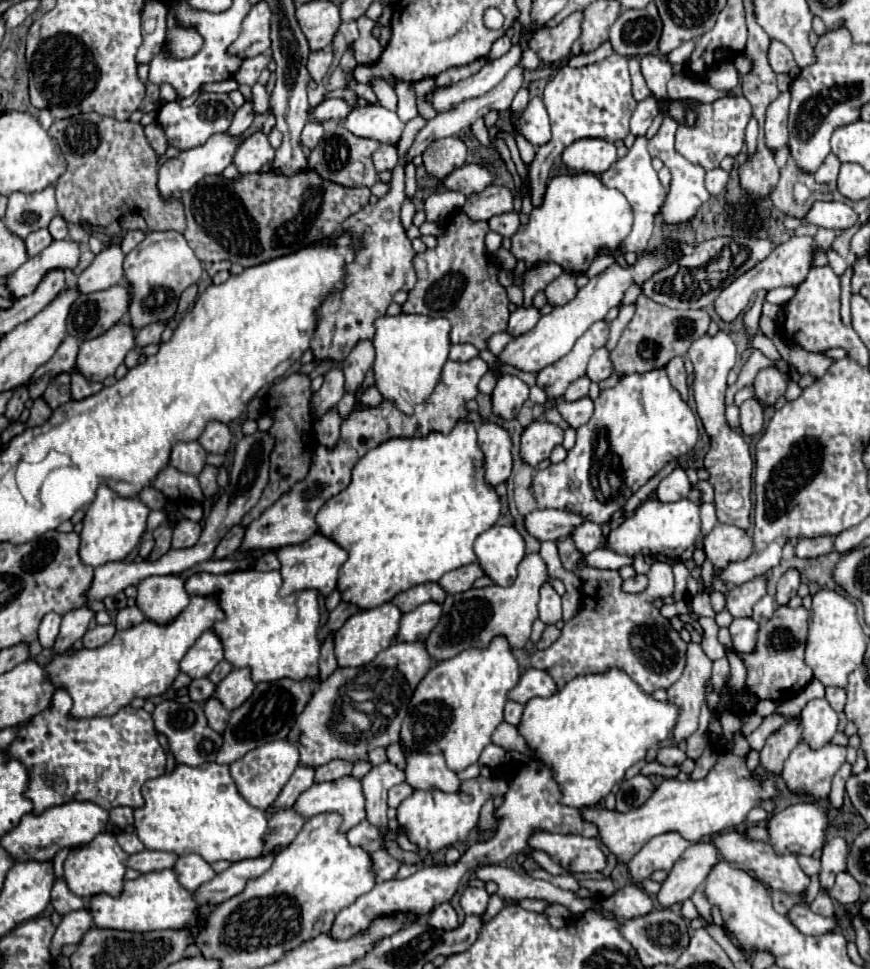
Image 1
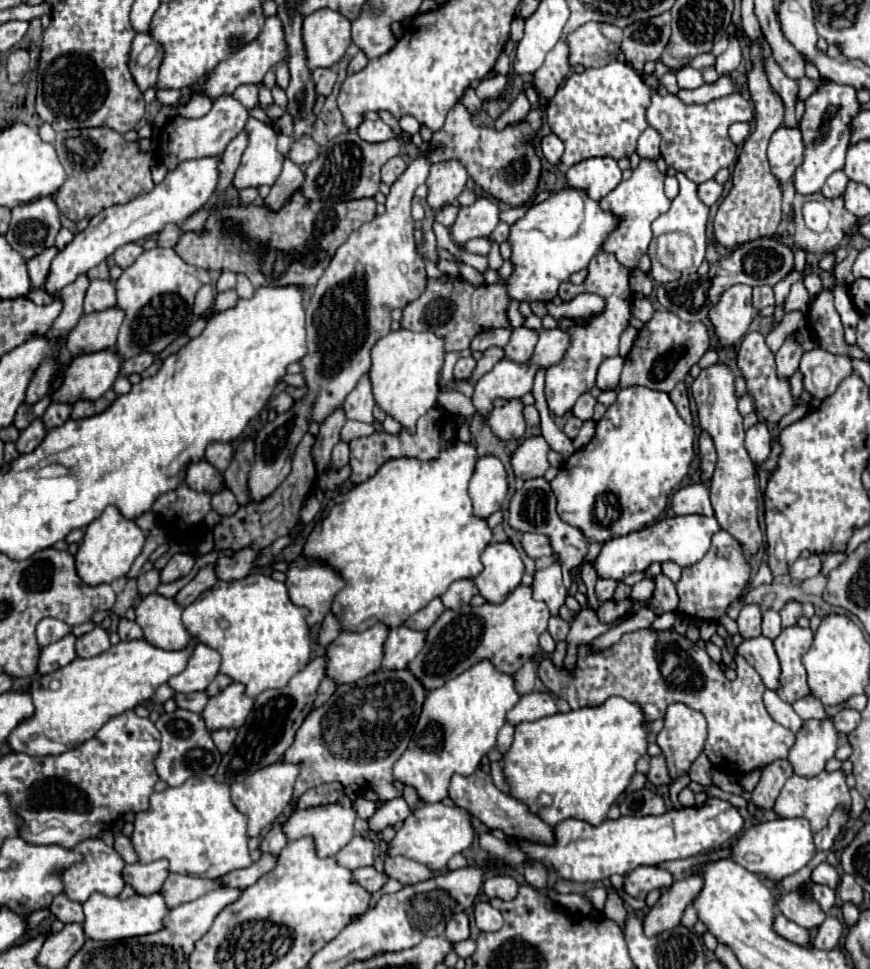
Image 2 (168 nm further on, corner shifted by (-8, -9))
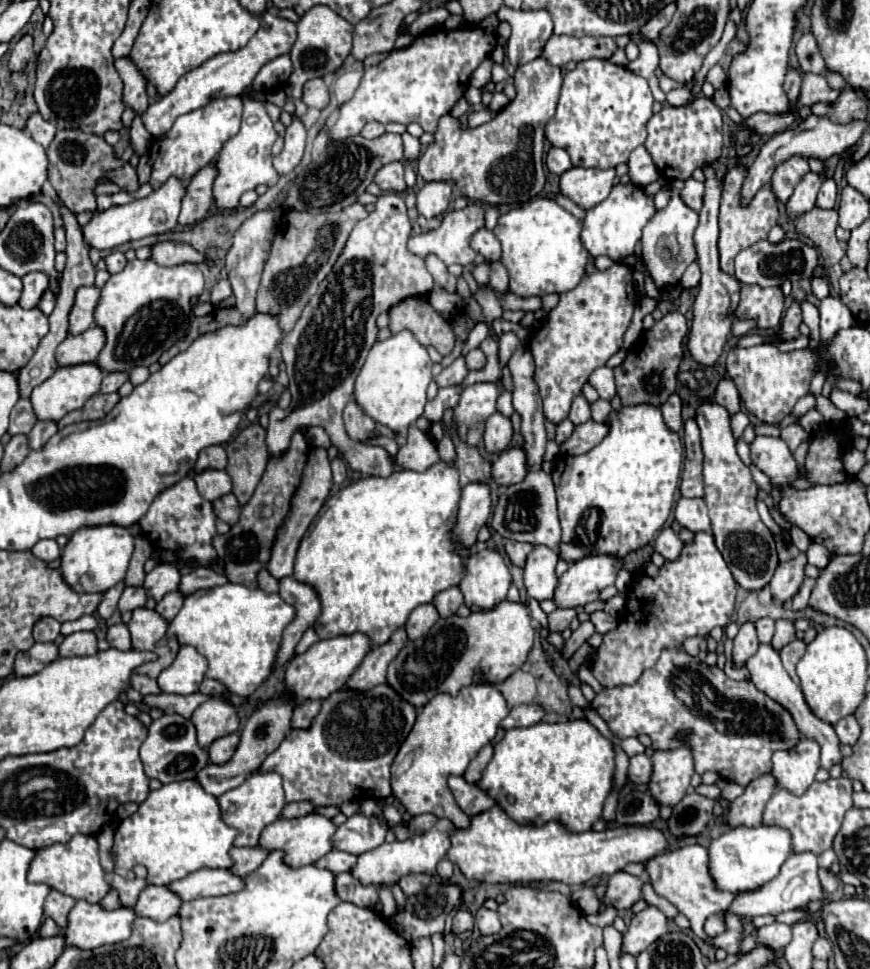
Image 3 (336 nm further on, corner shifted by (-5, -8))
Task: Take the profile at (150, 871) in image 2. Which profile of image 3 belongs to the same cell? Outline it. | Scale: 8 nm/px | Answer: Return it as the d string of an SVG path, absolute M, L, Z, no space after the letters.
M136 866L134 872L136 872L136 878L132 878L132 880L130 880L130 878L122 878L122 876L118 876L116 872L106 874L108 886L118 892L118 898L120 898L122 906L126 906L126 908L132 908L132 906L136 904L138 894L140 894L140 892L144 890L144 886L146 886L146 870L144 870L142 866Z

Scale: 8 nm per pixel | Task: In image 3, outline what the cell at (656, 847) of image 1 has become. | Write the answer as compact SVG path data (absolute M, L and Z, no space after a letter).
M616 872L608 880L608 888L604 892L602 904L604 906L614 906L616 910L626 910L636 900L640 900L640 888L642 888L640 878L630 876L626 872Z

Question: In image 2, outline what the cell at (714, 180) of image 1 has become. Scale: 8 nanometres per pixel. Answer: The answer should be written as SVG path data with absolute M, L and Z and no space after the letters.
M709 179L709 181L705 181L705 183L699 185L699 197L701 197L703 203L707 203L707 205L717 203L717 199L719 199L721 195L723 195L723 185L717 183L715 179Z

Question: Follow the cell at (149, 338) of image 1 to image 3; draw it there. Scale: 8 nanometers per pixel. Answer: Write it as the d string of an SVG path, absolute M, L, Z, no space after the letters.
M104 374L104 380L102 380L102 386L100 386L100 392L102 392L102 394L116 392L126 380L128 380L128 374Z

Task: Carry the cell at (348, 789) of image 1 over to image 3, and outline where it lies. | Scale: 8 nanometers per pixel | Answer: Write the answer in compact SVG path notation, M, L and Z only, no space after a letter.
M308 814L308 816L292 818L292 820L278 818L262 830L258 846L268 852L284 850L284 862L292 868L300 868L306 864L314 864L318 858L322 858L324 854L328 854L332 850L332 834L334 832L336 832L336 826L328 818L318 816L318 814Z

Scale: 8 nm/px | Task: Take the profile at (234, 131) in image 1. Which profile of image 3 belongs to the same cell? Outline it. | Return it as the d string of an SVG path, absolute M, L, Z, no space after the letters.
M208 164L186 184L186 194L182 198L182 208L178 216L180 226L190 226L206 218L206 212L212 206L214 178L216 178L216 168L214 164Z

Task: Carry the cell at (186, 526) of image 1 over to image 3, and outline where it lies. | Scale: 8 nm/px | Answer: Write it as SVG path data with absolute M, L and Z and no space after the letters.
M158 564L152 572L146 574L144 590L154 600L160 600L164 594L178 590L180 584L180 572L174 564Z

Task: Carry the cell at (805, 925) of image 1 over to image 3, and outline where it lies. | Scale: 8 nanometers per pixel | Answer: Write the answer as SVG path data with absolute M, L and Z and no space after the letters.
M772 922L770 926L758 928L756 940L758 940L758 944L768 946L768 948L780 952L780 950L784 950L784 946L788 946L788 942L792 940L792 930L790 930L788 924Z

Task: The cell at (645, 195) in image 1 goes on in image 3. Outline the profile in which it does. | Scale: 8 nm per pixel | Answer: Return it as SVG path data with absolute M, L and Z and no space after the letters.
M616 184L606 200L602 200L598 206L590 208L586 212L580 240L584 248L590 252L590 256L608 256L612 260L620 260L622 256L628 256L634 252L636 242L642 238L642 230L648 224L648 220L656 214L654 200L648 196L642 188L632 184Z

